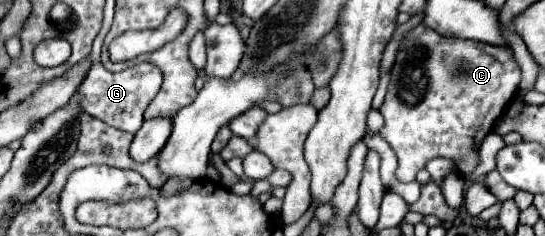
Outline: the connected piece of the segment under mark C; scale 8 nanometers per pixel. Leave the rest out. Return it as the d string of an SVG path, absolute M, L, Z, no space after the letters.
M419 24L401 42L391 70L391 82L379 112L385 118L379 134L399 158L397 180L413 182L417 172L437 156L459 162L463 176L479 164L479 146L493 132L499 116L515 98L521 70L511 48L475 40L445 38Z

